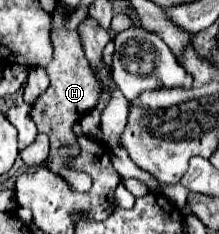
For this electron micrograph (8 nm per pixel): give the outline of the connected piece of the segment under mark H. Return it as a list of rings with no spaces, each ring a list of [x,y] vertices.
[[[51,31],[51,43],[53,43],[53,61],[47,65],[47,75],[51,79],[49,89],[35,101],[33,105],[33,121],[41,133],[47,133],[50,141],[50,151],[44,164],[53,172],[58,173],[65,167],[67,159],[75,157],[80,148],[75,133],[71,131],[71,125],[79,121],[87,111],[91,111],[99,97],[99,87],[95,81],[95,75],[89,67],[89,61],[85,57],[85,49],[81,45],[81,35],[75,31]]]

